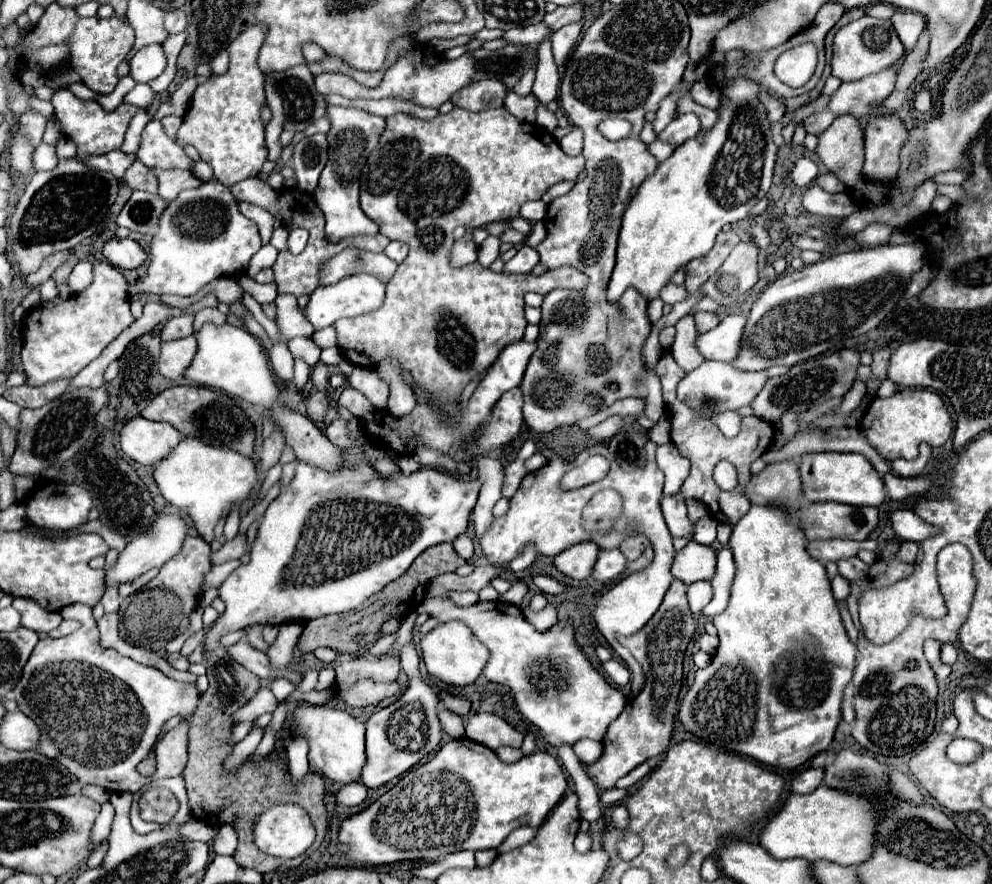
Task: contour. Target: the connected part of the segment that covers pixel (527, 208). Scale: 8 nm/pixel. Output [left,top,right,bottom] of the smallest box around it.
[519,200,547,222]

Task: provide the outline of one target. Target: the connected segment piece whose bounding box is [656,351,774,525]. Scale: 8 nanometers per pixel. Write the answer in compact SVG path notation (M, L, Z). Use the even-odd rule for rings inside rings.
M664 351L664 355L660 357L660 361L656 365L656 375L662 381L662 397L664 397L666 411L670 415L670 439L678 447L678 451L684 457L688 457L690 463L692 463L690 475L688 475L688 479L682 485L682 497L684 499L692 497L692 499L704 501L716 521L734 525L750 509L750 505L752 505L748 501L746 493L744 493L744 485L748 483L748 477L752 477L752 473L750 473L752 461L756 461L772 445L772 439L774 439L772 425L768 421L758 419L758 417L744 417L740 433L734 439L726 439L712 421L698 419L696 413L688 405L684 405L682 401L678 401L678 397L676 397L676 385L678 385L680 377L684 377L686 373L684 373L682 367L678 367L678 363L674 361L674 357L672 357L670 351ZM722 459L730 461L736 467L736 471L738 471L738 485L732 491L722 491L714 483L714 479L712 479L712 471L714 471L716 463L722 461Z

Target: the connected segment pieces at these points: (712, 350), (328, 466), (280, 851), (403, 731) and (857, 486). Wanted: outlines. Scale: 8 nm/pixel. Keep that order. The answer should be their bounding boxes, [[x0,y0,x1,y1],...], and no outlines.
[[696,315,746,363],[272,405,344,473],[252,803,316,859],[362,643,442,787],[800,453,886,507]]

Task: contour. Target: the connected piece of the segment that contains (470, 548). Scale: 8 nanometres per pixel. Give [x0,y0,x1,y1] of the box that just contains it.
[452,533,474,561]

